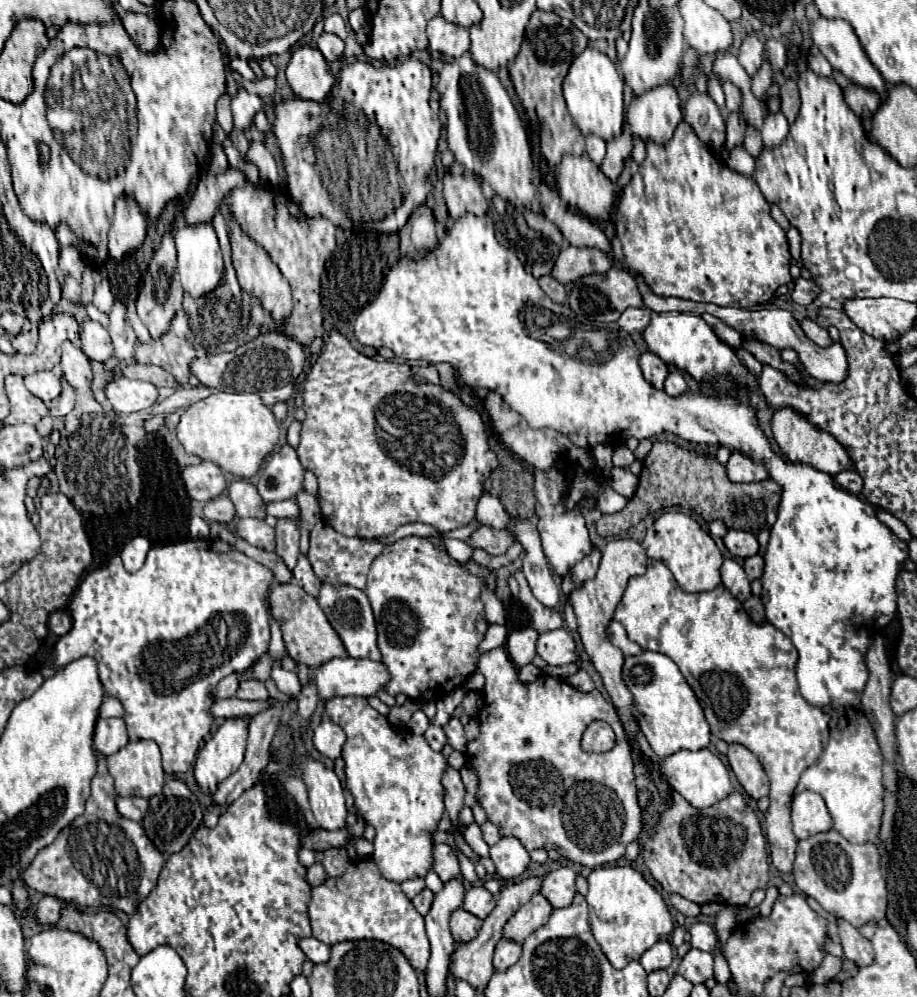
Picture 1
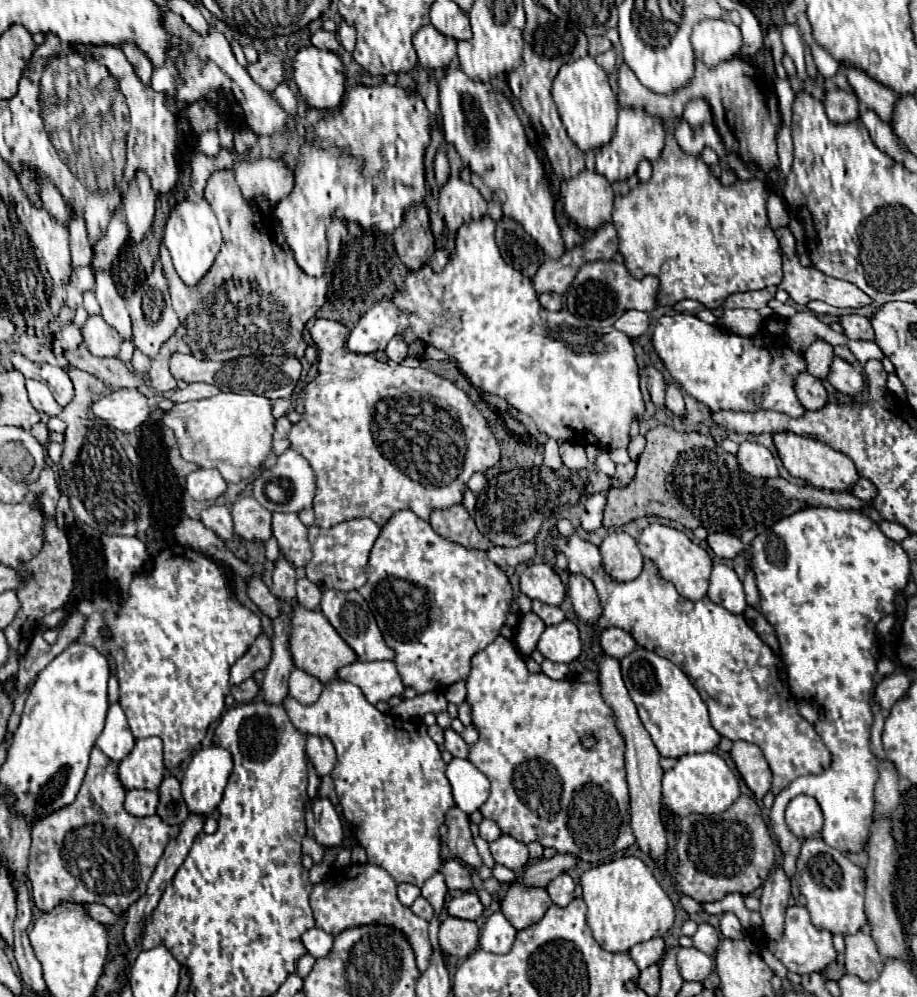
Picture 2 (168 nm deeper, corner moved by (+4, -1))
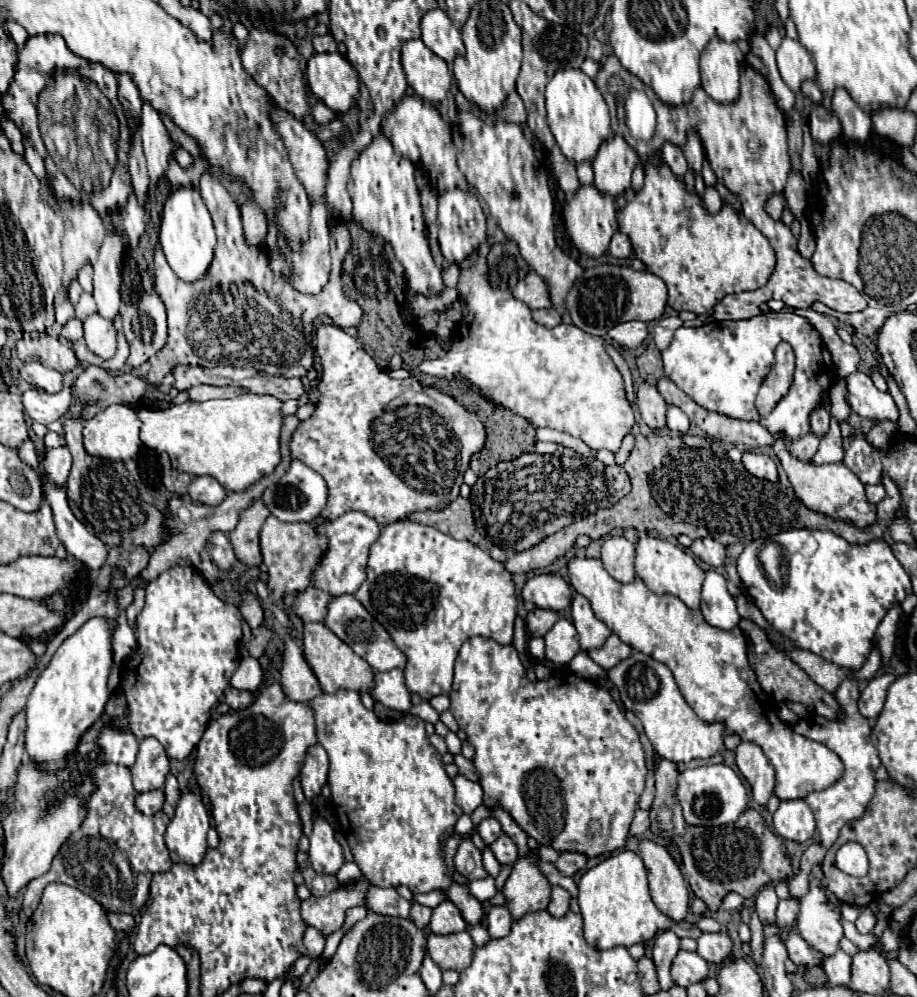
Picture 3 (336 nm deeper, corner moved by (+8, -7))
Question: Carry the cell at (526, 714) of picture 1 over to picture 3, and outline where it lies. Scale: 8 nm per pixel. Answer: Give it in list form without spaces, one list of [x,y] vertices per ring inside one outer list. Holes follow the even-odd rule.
[[[474,636],[462,644],[456,658],[450,712],[476,750],[474,766],[480,772],[488,808],[500,802],[528,836],[558,852],[582,852],[594,858],[626,844],[628,826],[646,788],[648,766],[638,730],[626,720],[606,688],[576,674],[530,682],[512,644],[502,646],[492,638]],[[616,816],[620,816],[620,842],[608,842]]]

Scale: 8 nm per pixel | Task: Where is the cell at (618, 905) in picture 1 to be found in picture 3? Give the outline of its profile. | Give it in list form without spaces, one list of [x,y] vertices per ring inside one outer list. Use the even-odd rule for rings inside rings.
[[[620,850],[590,868],[578,882],[578,904],[584,916],[584,936],[590,946],[608,950],[614,946],[632,946],[652,940],[660,930],[672,926],[650,898],[646,868],[636,852]]]

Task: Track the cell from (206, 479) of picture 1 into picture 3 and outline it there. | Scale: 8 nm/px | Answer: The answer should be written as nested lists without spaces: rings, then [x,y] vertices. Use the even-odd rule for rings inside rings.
[[[198,476],[192,480],[188,494],[194,502],[206,504],[206,506],[218,506],[226,498],[226,490],[220,486],[220,482],[212,476]]]

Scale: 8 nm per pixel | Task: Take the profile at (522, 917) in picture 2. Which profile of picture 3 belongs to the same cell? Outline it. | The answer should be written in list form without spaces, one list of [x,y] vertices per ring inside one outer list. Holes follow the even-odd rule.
[[[530,850],[526,856],[520,856],[516,860],[514,868],[512,868],[512,874],[508,876],[508,880],[506,880],[504,888],[502,888],[502,892],[506,896],[506,908],[510,910],[510,914],[512,914],[514,920],[522,918],[528,912],[544,910],[548,906],[548,902],[550,902],[550,890],[552,890],[552,886],[550,886],[548,878],[540,872],[536,860],[538,860],[538,850]]]

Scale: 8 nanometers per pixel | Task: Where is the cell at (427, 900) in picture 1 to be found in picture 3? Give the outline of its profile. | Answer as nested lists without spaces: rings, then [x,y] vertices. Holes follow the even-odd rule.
[[[412,904],[410,910],[410,918],[416,922],[418,928],[426,928],[428,926],[428,918],[432,916],[432,910],[428,906],[420,906],[420,904]]]

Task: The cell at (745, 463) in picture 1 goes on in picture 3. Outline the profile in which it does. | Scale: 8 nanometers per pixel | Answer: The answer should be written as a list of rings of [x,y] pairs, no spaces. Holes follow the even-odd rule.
[[[744,452],[742,464],[744,464],[744,468],[746,468],[752,476],[756,476],[756,478],[760,478],[760,480],[770,480],[770,482],[776,482],[776,480],[778,480],[776,462],[774,462],[768,454]]]

